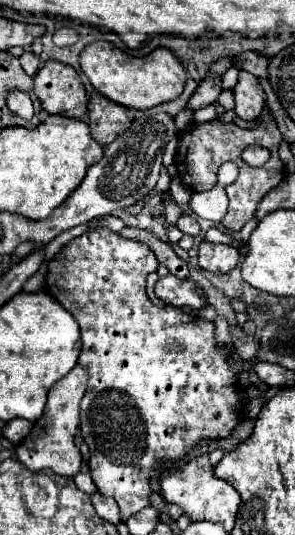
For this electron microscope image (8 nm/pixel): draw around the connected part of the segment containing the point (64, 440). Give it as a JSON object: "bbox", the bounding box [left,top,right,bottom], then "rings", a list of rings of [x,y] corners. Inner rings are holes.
{"bbox":[17,366,89,476],"rings":[[[75,366],[67,378],[59,380],[49,394],[47,406],[43,416],[35,422],[31,434],[23,440],[23,444],[17,446],[17,458],[21,464],[25,464],[31,472],[39,472],[43,468],[53,470],[61,476],[75,476],[81,468],[81,452],[75,446],[75,436],[79,432],[79,404],[87,390],[89,374],[83,366]],[[31,446],[31,448],[25,448]]]}

